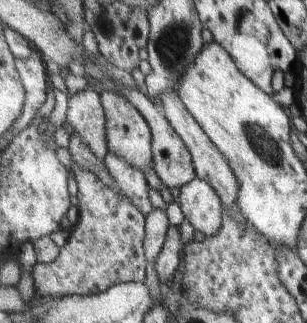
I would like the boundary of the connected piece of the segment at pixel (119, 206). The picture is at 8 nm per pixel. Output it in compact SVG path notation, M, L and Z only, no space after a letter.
M72 161L71 171L78 183L78 220L70 231L67 242L60 248L59 256L49 264L37 261L32 269L34 283L38 287L38 297L87 296L104 293L116 284L144 282L147 279L147 217L130 200L108 187L96 173L82 169Z

